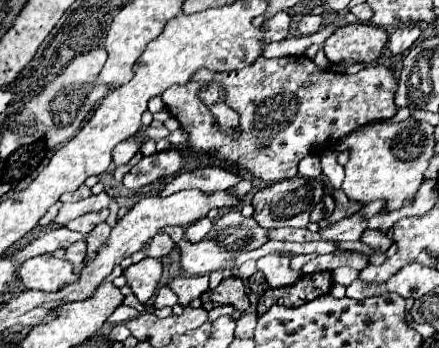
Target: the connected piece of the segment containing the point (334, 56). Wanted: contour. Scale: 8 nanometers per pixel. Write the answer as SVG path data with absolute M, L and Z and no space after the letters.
M353 23L339 27L325 41L325 55L331 63L341 63L341 65L371 63L381 57L385 43L387 43L385 29Z

